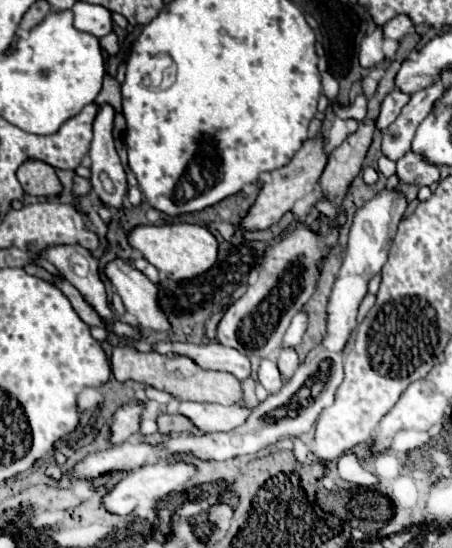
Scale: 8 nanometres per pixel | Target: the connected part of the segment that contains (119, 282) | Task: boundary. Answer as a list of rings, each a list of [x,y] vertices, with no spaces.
[[[112,260],[106,266],[106,276],[112,280],[126,310],[138,318],[140,328],[158,332],[170,330],[172,324],[158,304],[158,286],[154,282],[124,260]]]

